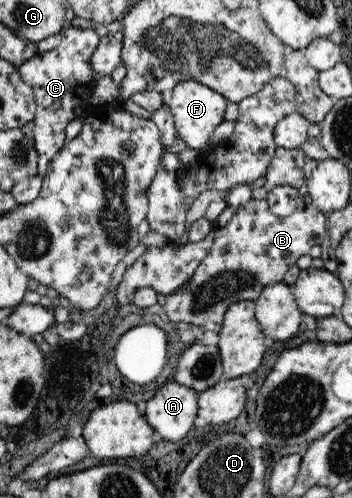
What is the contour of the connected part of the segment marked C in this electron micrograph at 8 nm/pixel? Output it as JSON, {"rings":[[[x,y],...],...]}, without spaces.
{"rings":[[[67,24],[61,31],[62,37],[55,49],[38,53],[23,65],[18,66],[23,82],[33,88],[35,94],[36,114],[34,128],[31,132],[37,152],[37,173],[43,178],[54,155],[65,145],[65,127],[79,115],[75,107],[89,97],[89,89],[95,83],[92,80],[91,55],[100,41],[99,34],[91,27],[72,26]]]}

